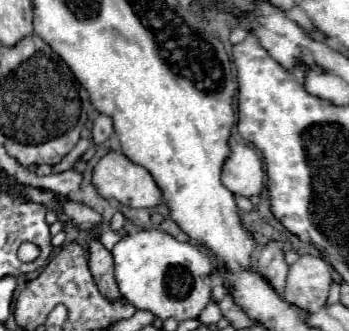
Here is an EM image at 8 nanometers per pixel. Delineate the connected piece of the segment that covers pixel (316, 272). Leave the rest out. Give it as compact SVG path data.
M301 255L289 267L283 299L313 315L327 305L331 281L333 281L331 269L325 259L313 255Z

